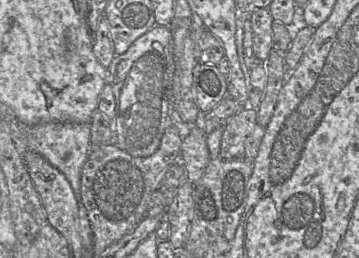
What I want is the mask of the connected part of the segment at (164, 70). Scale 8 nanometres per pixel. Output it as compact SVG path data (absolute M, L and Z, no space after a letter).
M154 25L121 55L116 55L108 68L108 83L114 90L116 114L111 119L114 143L133 157L148 157L159 147L172 120L174 60L172 32L168 26Z

